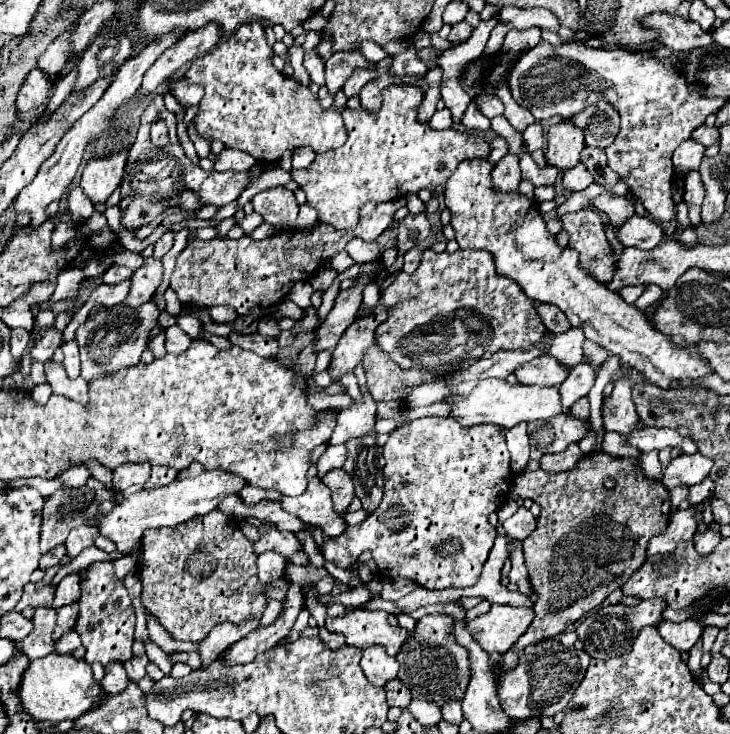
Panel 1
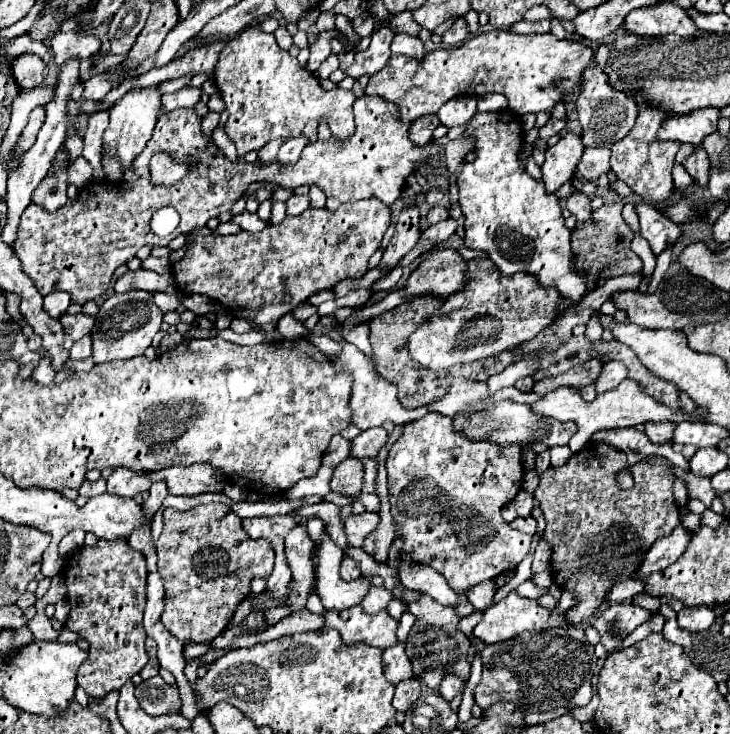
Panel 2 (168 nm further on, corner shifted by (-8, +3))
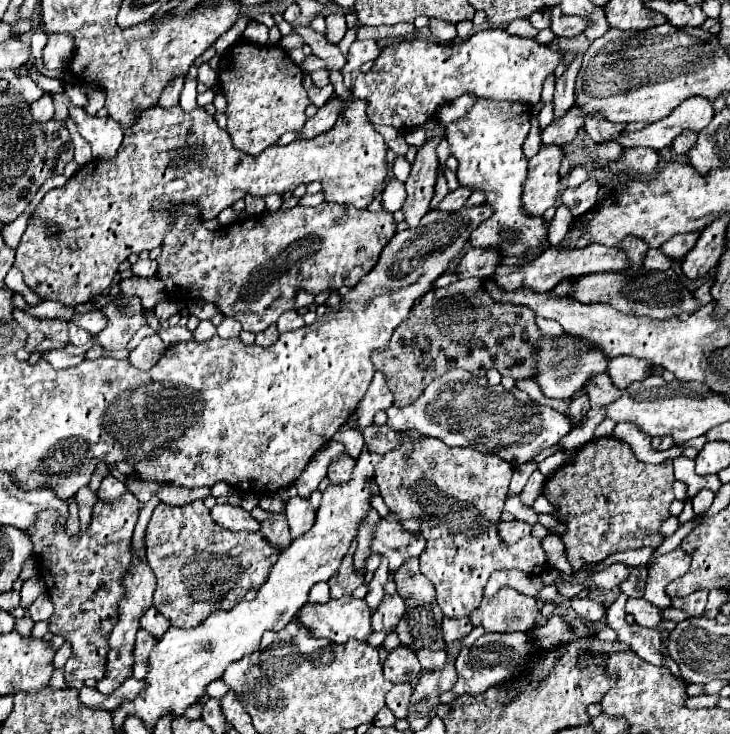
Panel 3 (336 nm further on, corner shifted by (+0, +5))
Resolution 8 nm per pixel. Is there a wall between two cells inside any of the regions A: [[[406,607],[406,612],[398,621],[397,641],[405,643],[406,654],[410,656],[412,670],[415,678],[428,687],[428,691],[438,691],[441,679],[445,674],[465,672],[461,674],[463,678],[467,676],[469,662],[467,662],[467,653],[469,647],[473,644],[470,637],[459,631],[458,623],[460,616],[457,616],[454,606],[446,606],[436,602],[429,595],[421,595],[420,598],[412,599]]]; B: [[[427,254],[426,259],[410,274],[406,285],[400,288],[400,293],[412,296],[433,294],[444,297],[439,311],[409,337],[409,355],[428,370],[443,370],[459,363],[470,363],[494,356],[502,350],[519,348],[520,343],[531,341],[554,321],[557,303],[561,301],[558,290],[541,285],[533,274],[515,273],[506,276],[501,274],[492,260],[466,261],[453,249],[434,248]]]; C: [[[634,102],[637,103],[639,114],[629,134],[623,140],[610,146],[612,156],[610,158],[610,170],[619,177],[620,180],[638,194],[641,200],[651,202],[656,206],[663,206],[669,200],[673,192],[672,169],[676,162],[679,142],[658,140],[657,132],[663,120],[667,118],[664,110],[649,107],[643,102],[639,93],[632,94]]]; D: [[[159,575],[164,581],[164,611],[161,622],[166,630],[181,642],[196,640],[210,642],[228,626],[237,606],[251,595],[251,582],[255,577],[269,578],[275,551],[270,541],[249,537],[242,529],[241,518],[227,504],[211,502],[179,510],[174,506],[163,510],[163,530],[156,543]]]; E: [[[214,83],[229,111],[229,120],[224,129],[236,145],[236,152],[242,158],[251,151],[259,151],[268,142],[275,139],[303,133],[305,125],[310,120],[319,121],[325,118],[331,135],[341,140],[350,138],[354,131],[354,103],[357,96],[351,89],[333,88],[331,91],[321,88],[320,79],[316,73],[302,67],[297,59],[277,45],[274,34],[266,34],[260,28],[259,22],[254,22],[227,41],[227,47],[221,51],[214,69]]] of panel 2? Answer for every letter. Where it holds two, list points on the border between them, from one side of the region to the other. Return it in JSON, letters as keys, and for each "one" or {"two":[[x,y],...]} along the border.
{"A":{"two":[[406,611],[413,616],[414,621],[406,640],[403,642]]},"B":{"two":[[467,261],[464,285],[459,291],[444,297]]},"C":"one","D":"one","E":"one"}

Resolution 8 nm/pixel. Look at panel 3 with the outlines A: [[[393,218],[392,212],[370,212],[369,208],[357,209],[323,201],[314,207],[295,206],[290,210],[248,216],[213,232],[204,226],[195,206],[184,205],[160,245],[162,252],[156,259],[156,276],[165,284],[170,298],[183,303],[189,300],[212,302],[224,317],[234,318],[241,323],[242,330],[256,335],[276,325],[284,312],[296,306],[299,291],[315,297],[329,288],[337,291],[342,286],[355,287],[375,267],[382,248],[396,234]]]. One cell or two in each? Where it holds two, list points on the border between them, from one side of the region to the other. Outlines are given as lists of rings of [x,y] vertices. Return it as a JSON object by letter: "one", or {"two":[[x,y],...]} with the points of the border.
{"A":"one"}

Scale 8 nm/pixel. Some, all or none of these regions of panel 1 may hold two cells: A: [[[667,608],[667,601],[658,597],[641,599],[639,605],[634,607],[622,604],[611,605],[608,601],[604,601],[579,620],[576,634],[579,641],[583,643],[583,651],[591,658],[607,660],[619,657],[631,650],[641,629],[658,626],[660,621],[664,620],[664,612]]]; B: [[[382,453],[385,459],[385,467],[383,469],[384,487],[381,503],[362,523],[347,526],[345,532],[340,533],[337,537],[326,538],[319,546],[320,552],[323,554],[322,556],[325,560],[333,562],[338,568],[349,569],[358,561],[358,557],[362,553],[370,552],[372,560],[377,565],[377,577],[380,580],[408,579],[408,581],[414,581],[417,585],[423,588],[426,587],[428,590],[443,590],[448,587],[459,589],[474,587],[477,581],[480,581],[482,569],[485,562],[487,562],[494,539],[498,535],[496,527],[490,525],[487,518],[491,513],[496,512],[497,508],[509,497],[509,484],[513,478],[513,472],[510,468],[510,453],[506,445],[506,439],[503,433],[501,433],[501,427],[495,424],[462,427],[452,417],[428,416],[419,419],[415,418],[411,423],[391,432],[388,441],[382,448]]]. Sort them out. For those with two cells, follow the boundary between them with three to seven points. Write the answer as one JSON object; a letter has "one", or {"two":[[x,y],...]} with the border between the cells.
{"A":"one","B":"one"}

